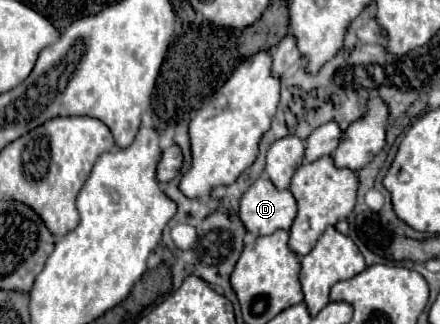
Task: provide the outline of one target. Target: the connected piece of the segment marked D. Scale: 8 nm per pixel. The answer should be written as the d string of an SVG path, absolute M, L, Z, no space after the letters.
M257 178L239 204L239 218L253 236L289 230L295 216L297 204L293 194L289 190L273 188L269 178Z

